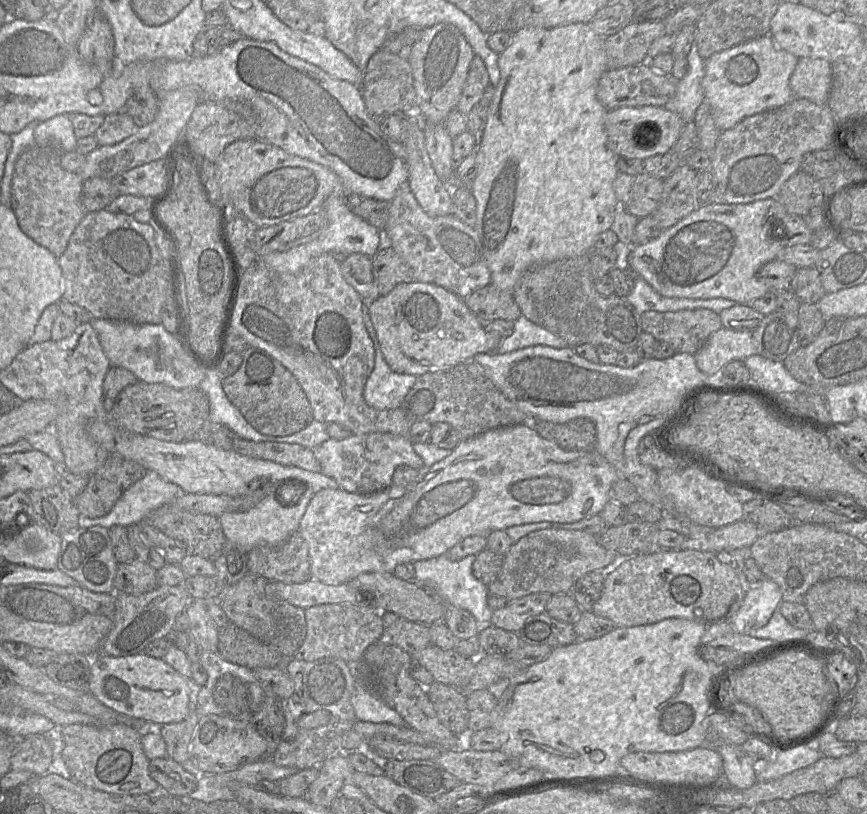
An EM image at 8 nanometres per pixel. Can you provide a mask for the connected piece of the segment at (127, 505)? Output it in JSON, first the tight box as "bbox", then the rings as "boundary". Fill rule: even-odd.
{"bbox":[79,470,182,529],"boundary":[[[147,470],[142,479],[122,494],[108,514],[98,518],[80,514],[79,527],[103,526],[109,529],[114,525],[128,527],[139,524],[180,494],[182,491],[177,485],[163,479],[157,472]]]}

